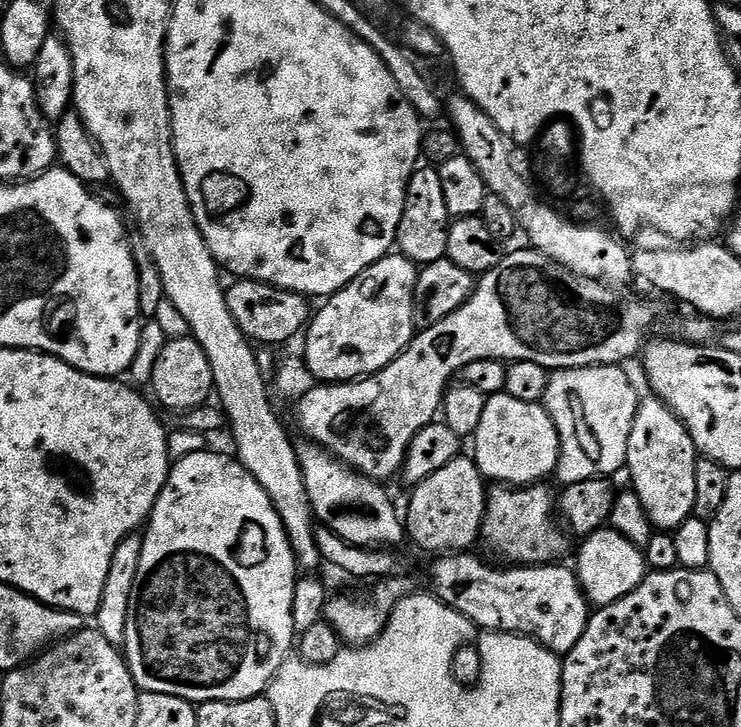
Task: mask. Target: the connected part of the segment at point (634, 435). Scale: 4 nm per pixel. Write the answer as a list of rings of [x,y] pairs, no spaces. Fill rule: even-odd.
[[[641,399],[630,430],[626,472],[632,475],[631,491],[642,502],[653,529],[674,530],[693,515],[694,466],[697,459],[694,442],[680,419],[661,400]]]

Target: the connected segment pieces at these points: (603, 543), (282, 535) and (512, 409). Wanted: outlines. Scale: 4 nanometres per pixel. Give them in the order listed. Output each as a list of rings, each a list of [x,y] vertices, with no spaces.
[[[601,530],[583,537],[580,557],[574,563],[574,571],[580,578],[580,587],[589,605],[604,608],[610,602],[618,602],[630,590],[639,586],[646,575],[644,554],[639,546],[622,538],[622,534],[611,530]]]
[[[205,450],[175,461],[169,468],[168,481],[162,494],[158,494],[158,502],[143,533],[142,562],[138,562],[138,578],[134,578],[134,594],[130,594],[130,614],[126,618],[126,638],[122,645],[124,658],[140,692],[170,694],[190,700],[196,706],[208,704],[212,700],[253,700],[256,696],[264,696],[278,670],[282,670],[284,663],[293,655],[292,639],[298,636],[292,617],[298,565],[286,538],[286,530],[266,490],[254,482],[239,460],[228,456]]]
[[[505,392],[488,397],[472,443],[472,457],[485,479],[511,487],[528,487],[549,479],[560,460],[557,427],[547,409],[541,403],[521,402]]]

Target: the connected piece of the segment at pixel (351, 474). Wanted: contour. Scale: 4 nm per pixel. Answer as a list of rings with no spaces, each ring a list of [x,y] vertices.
[[[301,443],[296,453],[306,482],[306,494],[312,503],[312,514],[323,527],[356,548],[384,550],[406,540],[405,521],[401,513],[400,516],[396,513],[396,504],[384,489],[387,487],[349,468],[318,444]]]

